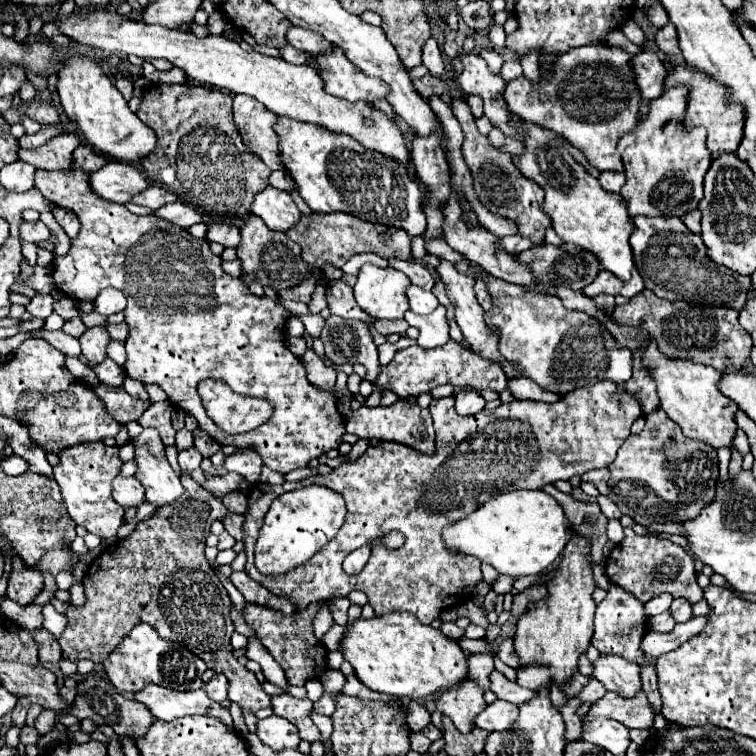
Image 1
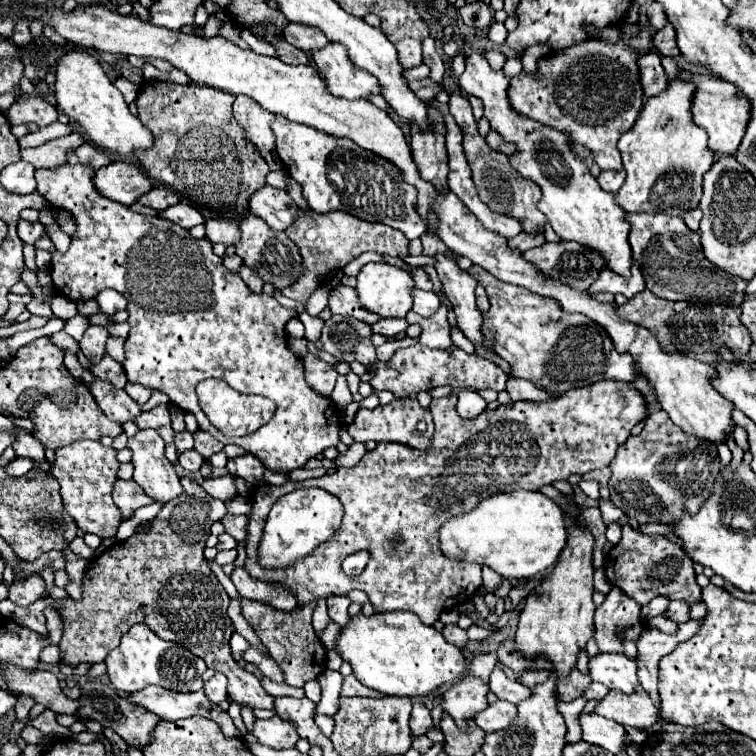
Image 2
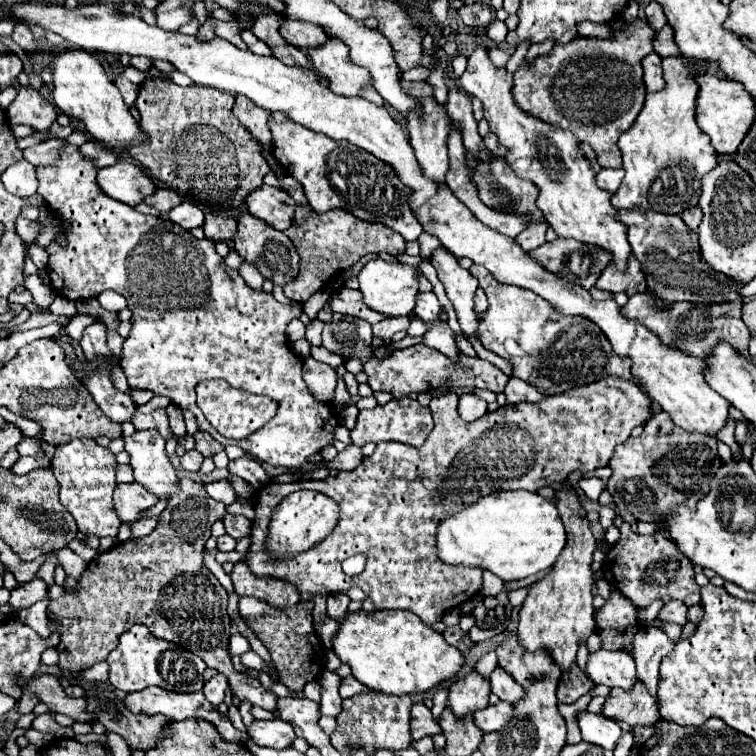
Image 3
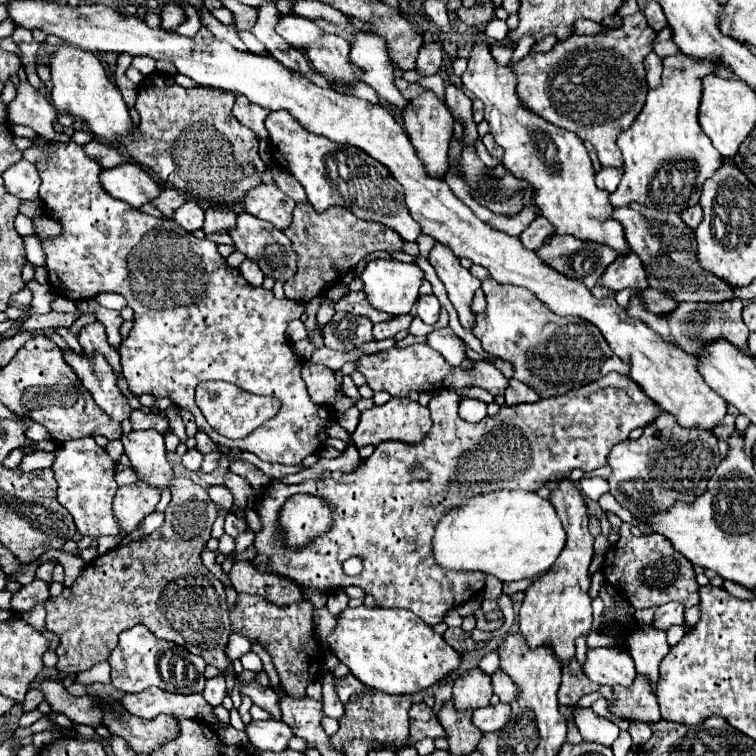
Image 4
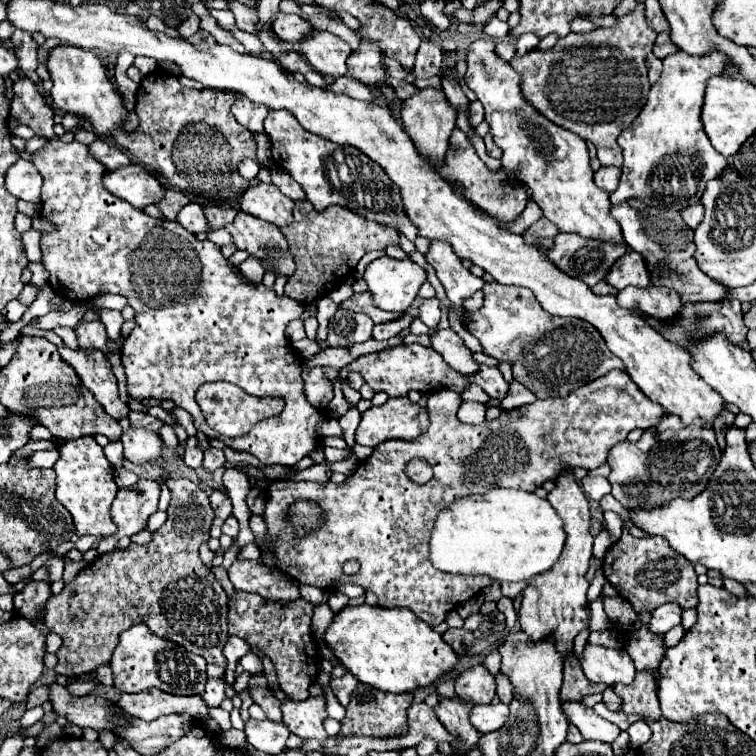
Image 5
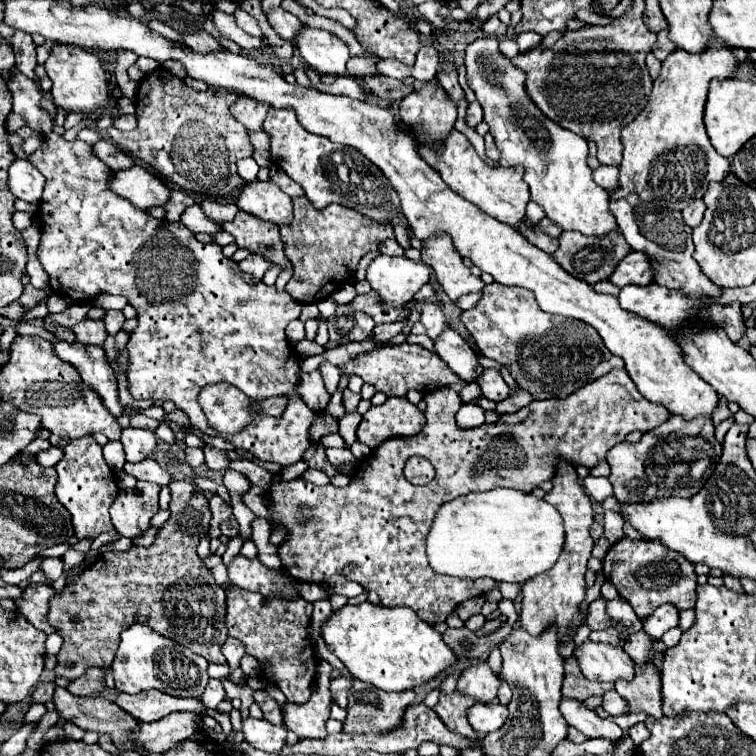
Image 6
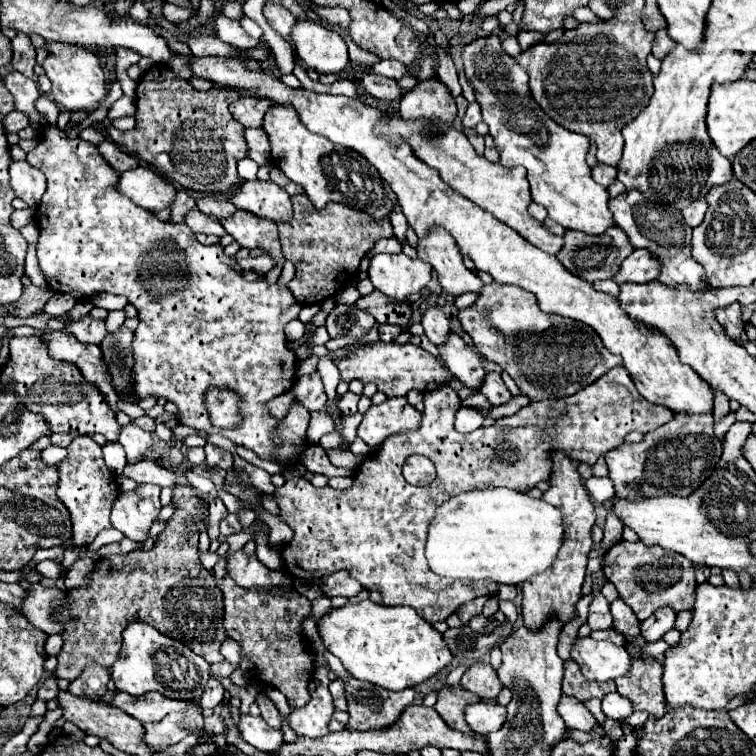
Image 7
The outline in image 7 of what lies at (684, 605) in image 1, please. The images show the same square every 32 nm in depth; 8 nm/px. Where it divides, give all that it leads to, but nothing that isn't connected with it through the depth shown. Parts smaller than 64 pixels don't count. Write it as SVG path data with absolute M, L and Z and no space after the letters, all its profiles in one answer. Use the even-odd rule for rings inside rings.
M662 606L662 608L658 608L648 620L642 620L640 630L642 630L642 636L644 636L648 642L656 642L656 640L660 640L670 628L674 628L674 622L676 622L676 610L672 610L670 606Z

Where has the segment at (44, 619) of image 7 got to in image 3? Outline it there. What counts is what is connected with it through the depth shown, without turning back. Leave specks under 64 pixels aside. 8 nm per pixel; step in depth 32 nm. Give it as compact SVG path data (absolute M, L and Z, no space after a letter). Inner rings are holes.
M32 578L32 580L26 582L26 584L18 584L18 588L14 588L14 590L10 592L10 604L12 604L14 608L28 608L28 606L32 606L34 602L46 598L46 594L48 594L46 582L40 580L40 578Z

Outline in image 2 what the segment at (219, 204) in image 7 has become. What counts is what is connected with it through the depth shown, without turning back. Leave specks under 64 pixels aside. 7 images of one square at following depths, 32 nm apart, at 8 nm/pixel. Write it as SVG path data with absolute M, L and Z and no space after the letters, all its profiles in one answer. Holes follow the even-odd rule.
M208 220L206 222L206 238L210 242L222 242L224 246L234 246L240 240L240 232L234 222Z

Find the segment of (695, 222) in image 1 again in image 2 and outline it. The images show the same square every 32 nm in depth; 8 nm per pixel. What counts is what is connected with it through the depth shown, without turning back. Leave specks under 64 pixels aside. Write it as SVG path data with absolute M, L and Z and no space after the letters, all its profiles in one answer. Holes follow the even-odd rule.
M698 208L688 210L688 212L686 212L682 218L684 218L686 226L688 226L692 232L698 232L698 224L700 224L700 218L702 218L702 212L700 212Z

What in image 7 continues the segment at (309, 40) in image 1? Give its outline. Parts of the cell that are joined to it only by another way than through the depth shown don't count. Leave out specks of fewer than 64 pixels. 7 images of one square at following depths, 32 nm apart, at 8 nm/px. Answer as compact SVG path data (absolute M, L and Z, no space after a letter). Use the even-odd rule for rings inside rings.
M266 4L264 6L264 16L268 20L268 24L284 38L284 40L290 40L292 36L292 30L296 26L296 16L292 16L286 8L282 8L280 4Z

